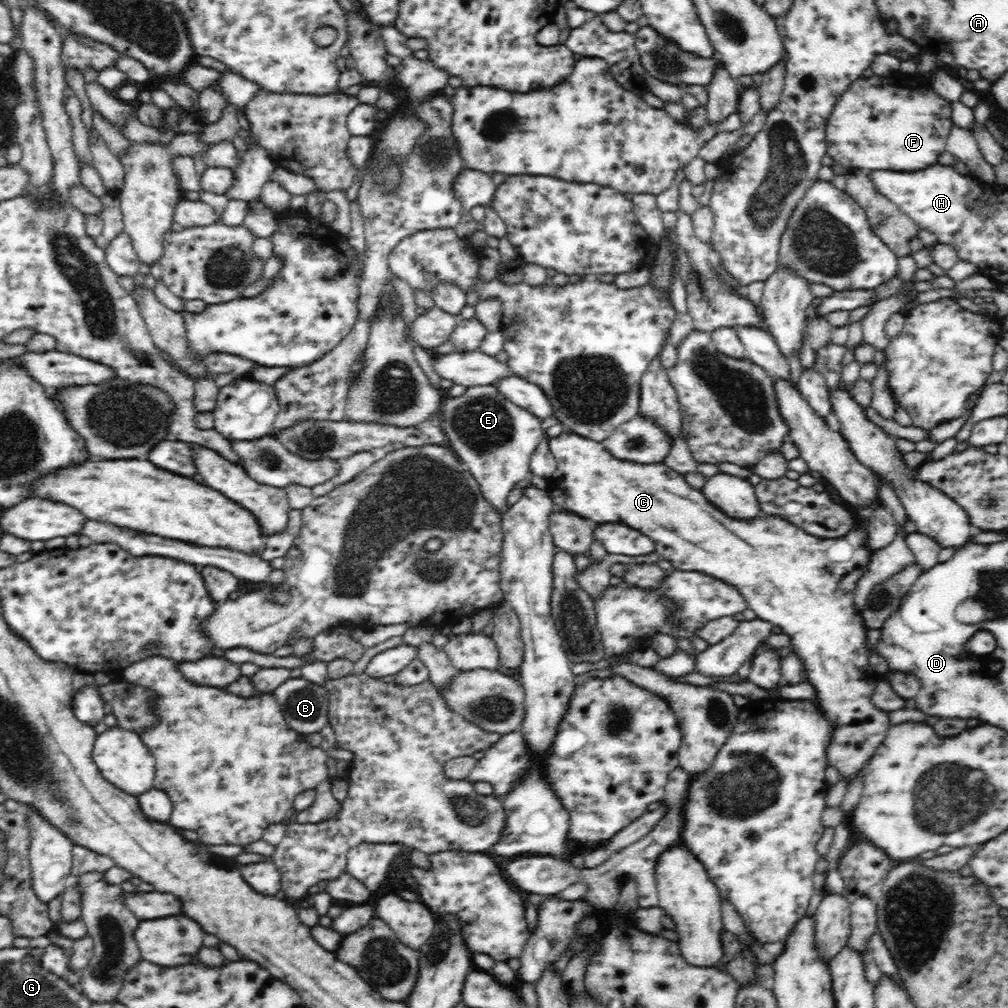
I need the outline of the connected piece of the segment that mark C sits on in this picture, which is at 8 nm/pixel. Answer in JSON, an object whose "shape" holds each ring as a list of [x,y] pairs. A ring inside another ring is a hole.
{"shape":[[[565,430],[559,436],[550,438],[548,447],[557,462],[555,471],[547,479],[547,492],[556,508],[598,525],[621,523],[650,536],[656,542],[655,552],[660,555],[660,560],[670,562],[673,570],[703,572],[731,584],[744,597],[747,608],[754,610],[757,619],[780,627],[782,633],[788,635],[789,645],[804,663],[806,680],[815,688],[814,702],[832,723],[832,736],[826,748],[829,766],[837,768],[840,778],[850,778],[850,781],[864,772],[891,726],[888,714],[876,708],[871,701],[882,674],[870,666],[866,638],[868,629],[853,604],[857,582],[871,558],[867,548],[868,521],[857,518],[855,526],[846,536],[824,539],[812,536],[780,517],[734,520],[730,516],[722,516],[714,504],[706,504],[706,496],[702,496],[698,488],[688,488],[680,473],[663,462],[638,464],[618,460],[601,442]]]}

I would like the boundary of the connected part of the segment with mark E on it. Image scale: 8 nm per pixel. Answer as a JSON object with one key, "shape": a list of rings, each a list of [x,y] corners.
{"shape":[[[495,384],[468,386],[458,397],[444,399],[442,403],[442,428],[450,448],[466,464],[468,472],[480,486],[482,497],[496,513],[508,510],[508,494],[518,482],[530,473],[530,458],[539,449],[543,428],[554,423],[553,419],[541,419],[524,408],[506,400]]]}

